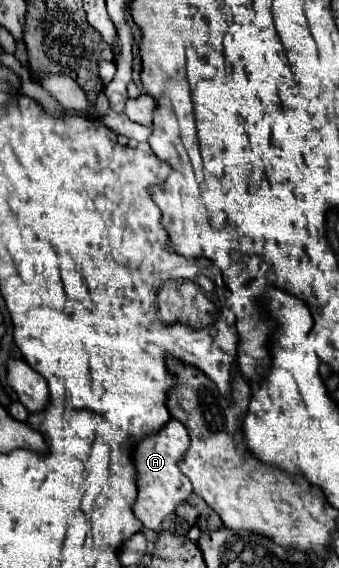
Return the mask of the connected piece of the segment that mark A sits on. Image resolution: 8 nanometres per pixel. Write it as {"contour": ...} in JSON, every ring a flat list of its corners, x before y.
{"contour":[[171,418,163,428,163,432,151,434,133,444,133,464,135,464,135,476,137,476,137,500,133,502,133,514,143,522,145,528,159,532,163,520,169,514,173,514,179,502,187,500,189,494,193,492,191,482,177,466,177,462,187,452,189,442,191,440,189,440,187,428,179,420]]}

